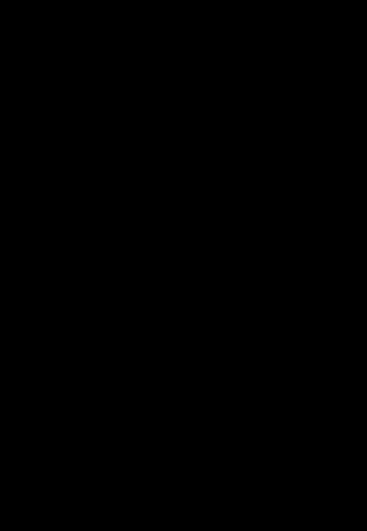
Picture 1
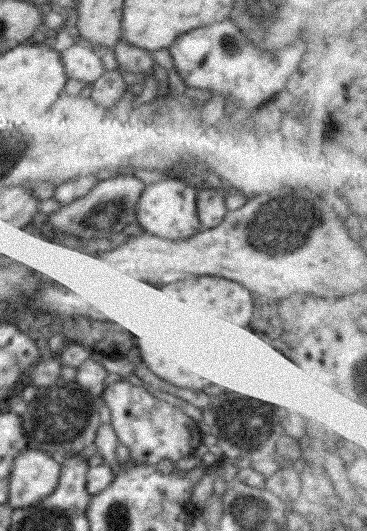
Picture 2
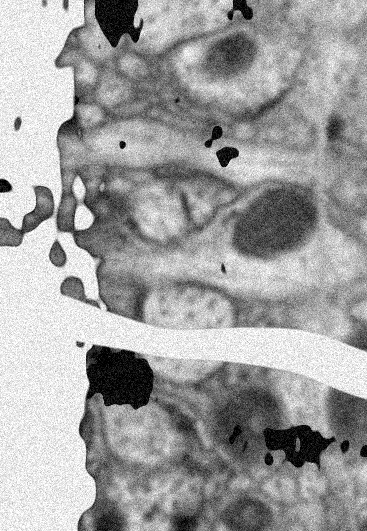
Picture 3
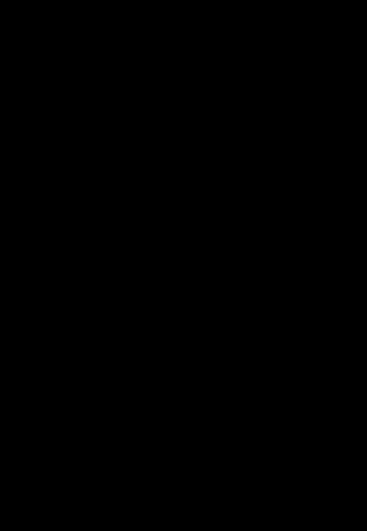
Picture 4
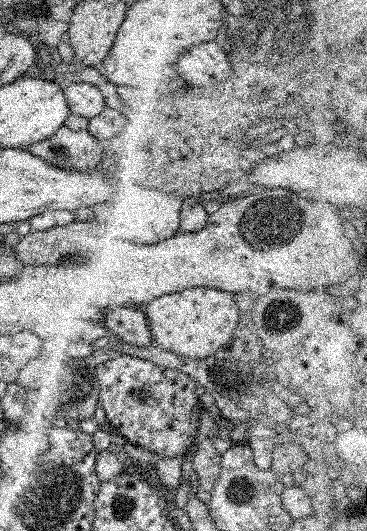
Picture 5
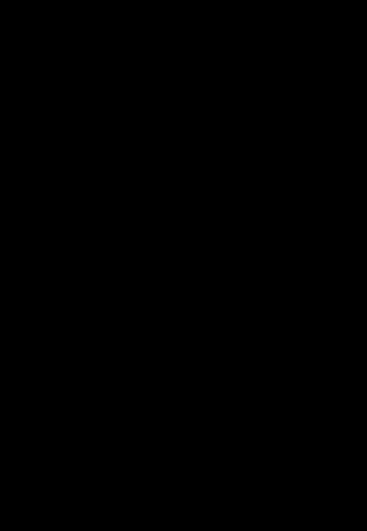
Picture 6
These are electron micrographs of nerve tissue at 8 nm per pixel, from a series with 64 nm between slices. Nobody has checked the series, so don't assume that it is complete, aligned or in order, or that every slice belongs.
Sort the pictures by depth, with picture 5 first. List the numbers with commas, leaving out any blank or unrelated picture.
5, 2, 3

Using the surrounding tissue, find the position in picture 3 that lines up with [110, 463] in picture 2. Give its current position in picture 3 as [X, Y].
[102, 476]

